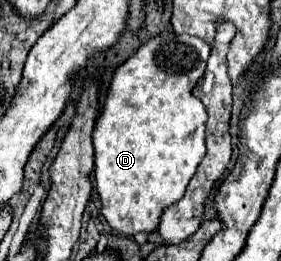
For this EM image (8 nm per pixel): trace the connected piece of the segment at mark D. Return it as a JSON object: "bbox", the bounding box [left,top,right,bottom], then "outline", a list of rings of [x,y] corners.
{"bbox":[94,30,210,236],"outline":[[[170,30],[150,38],[124,64],[120,64],[110,80],[102,112],[96,120],[94,144],[94,180],[102,204],[102,216],[108,226],[124,236],[138,232],[154,232],[160,224],[162,212],[178,202],[204,158],[204,128],[206,108],[200,98],[192,96],[192,88],[202,78],[210,46],[196,36],[174,34]]]}

